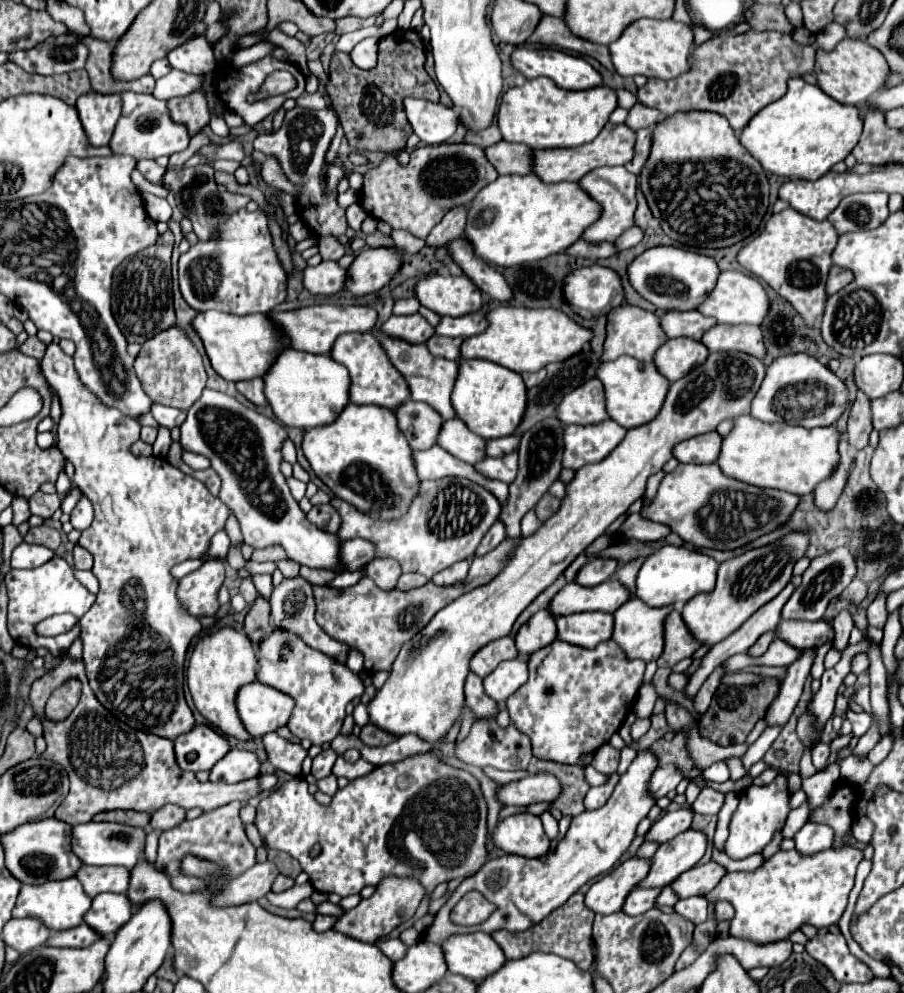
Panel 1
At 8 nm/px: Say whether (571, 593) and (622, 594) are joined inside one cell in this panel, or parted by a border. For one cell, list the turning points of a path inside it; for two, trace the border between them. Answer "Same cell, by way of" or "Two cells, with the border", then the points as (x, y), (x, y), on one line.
Same cell, by way of (582, 605)

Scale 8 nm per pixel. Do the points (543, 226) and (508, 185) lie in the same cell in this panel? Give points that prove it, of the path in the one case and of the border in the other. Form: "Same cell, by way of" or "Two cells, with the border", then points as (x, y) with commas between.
Same cell, by way of (524, 208)

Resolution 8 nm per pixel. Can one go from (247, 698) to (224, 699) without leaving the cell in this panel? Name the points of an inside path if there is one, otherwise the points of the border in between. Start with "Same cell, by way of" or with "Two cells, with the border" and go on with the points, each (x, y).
Two cells, with the border (253, 737), (244, 728), (244, 723), (238, 714), (235, 701), (237, 700), (240, 688), (257, 681)

